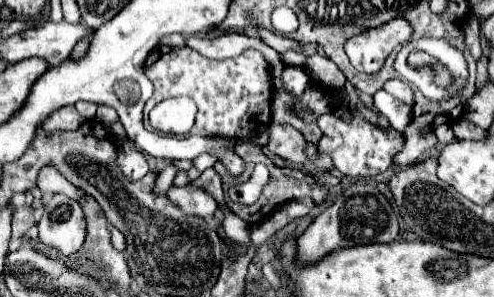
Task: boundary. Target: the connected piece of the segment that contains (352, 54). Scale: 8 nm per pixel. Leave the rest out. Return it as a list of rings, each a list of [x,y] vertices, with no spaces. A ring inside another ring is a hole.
[[[398,17],[390,23],[384,23],[382,27],[366,29],[362,35],[350,37],[344,45],[344,51],[358,71],[376,73],[380,71],[390,51],[402,43],[408,43],[412,39],[412,33],[414,29],[410,23]]]

